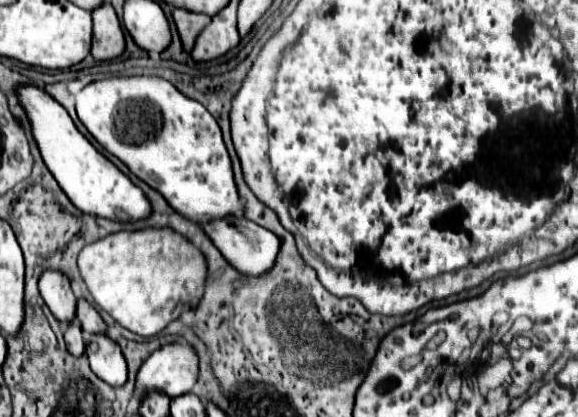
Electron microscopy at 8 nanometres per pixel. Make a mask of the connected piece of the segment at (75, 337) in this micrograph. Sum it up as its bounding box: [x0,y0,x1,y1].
[65,320,85,356]

